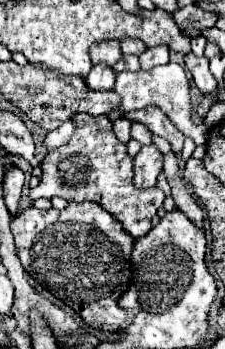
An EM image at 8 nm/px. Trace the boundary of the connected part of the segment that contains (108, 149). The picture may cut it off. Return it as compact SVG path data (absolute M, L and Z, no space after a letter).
M77 113L73 117L75 133L71 141L59 149L51 149L41 167L41 183L29 191L29 197L35 201L39 197L63 197L67 201L93 201L99 203L107 213L111 213L131 237L143 237L151 229L151 217L157 215L157 209L163 207L163 191L159 187L139 189L133 183L133 159L127 155L125 143L121 143L113 129L111 121L105 115L91 117L87 113Z

